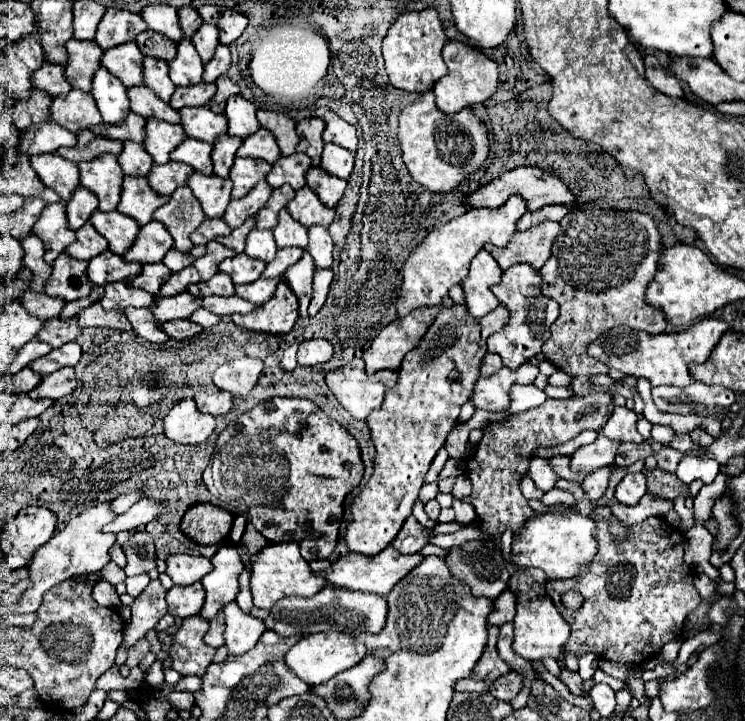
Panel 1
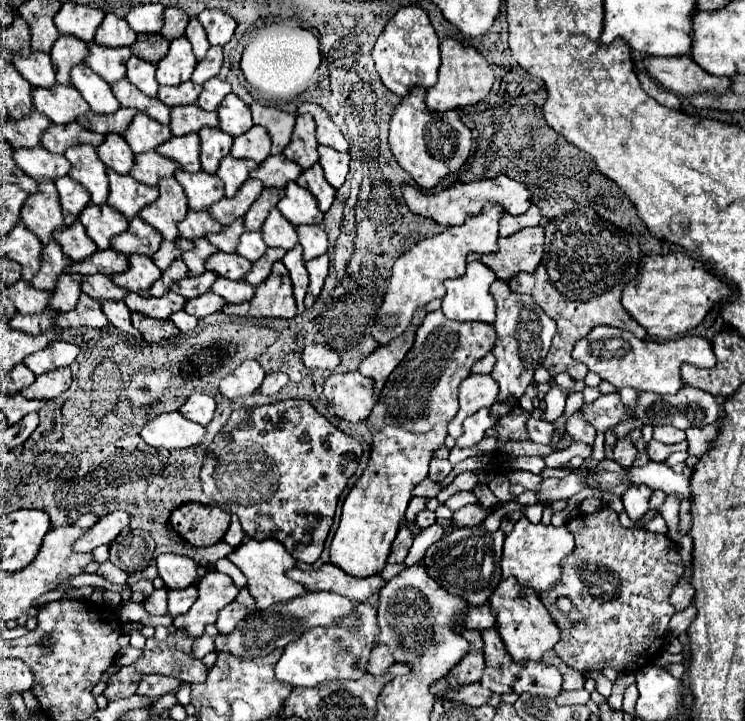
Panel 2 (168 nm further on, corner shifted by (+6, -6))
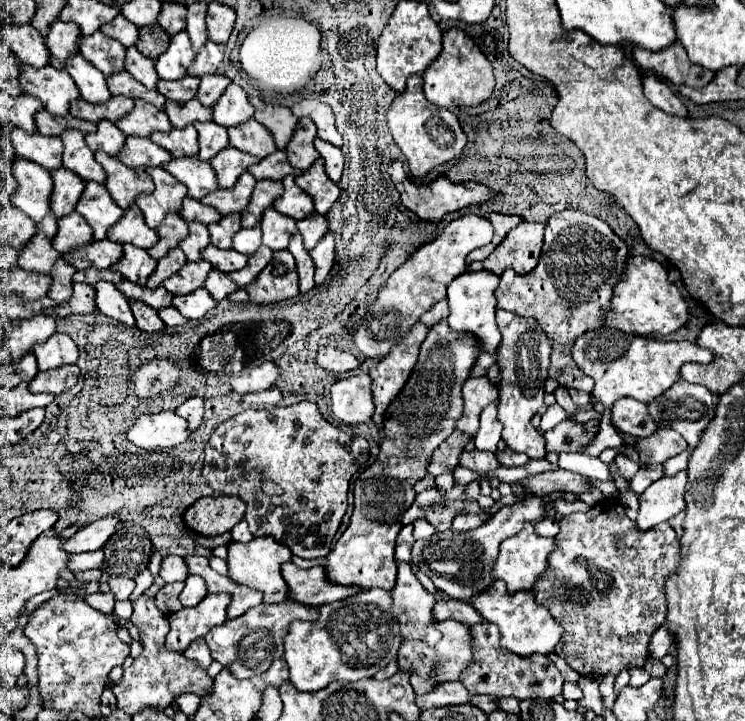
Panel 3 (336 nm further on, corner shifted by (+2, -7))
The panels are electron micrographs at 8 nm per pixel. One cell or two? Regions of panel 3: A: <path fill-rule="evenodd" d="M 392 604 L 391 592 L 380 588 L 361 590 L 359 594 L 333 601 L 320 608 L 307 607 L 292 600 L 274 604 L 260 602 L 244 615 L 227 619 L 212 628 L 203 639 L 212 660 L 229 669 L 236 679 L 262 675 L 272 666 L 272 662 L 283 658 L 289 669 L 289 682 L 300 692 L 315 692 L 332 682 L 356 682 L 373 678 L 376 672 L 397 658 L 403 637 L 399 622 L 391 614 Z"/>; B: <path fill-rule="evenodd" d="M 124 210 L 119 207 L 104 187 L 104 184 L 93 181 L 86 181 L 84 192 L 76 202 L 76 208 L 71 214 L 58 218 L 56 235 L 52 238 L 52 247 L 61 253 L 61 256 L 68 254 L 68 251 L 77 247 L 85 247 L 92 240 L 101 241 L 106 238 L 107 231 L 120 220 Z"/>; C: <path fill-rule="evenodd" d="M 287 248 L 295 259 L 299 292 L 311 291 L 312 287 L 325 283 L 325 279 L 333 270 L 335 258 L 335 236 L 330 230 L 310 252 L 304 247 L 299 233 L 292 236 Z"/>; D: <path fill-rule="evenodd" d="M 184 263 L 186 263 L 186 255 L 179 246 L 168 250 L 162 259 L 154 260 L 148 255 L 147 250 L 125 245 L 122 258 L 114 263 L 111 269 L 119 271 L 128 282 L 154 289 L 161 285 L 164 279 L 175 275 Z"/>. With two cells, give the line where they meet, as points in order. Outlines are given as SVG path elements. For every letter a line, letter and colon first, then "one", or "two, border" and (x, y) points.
A: two, border (319, 608), (314, 619), (297, 619), (287, 628), (282, 639), (283, 657)
B: two, border (74, 210), (86, 221), (91, 229), (93, 239)
C: two, border (309, 252), (308, 254), (314, 265), (315, 285)
D: two, border (157, 260), (154, 270), (146, 279), (146, 285)

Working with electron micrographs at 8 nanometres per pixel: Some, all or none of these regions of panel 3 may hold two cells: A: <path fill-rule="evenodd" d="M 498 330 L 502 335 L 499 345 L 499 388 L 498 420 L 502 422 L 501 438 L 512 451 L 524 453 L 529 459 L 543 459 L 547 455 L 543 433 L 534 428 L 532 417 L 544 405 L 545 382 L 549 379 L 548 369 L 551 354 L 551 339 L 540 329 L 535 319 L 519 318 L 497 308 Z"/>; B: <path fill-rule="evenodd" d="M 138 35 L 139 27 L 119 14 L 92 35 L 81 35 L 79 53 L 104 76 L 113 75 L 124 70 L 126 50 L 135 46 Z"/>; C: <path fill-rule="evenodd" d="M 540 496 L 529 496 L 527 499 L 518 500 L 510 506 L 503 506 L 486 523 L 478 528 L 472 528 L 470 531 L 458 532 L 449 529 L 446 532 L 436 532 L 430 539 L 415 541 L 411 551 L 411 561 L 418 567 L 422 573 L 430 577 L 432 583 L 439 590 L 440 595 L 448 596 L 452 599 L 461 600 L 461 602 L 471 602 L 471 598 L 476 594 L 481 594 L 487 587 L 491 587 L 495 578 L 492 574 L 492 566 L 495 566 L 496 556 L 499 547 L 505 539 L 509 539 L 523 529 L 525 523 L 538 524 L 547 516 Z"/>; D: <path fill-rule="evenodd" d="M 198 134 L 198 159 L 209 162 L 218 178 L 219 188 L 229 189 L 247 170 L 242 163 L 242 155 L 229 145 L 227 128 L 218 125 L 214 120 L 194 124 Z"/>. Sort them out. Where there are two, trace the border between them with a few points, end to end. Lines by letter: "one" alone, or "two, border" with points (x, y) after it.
A: one
B: two, border (98, 30), (119, 40), (127, 47)
C: one
D: two, border (228, 143), (218, 152), (208, 161)

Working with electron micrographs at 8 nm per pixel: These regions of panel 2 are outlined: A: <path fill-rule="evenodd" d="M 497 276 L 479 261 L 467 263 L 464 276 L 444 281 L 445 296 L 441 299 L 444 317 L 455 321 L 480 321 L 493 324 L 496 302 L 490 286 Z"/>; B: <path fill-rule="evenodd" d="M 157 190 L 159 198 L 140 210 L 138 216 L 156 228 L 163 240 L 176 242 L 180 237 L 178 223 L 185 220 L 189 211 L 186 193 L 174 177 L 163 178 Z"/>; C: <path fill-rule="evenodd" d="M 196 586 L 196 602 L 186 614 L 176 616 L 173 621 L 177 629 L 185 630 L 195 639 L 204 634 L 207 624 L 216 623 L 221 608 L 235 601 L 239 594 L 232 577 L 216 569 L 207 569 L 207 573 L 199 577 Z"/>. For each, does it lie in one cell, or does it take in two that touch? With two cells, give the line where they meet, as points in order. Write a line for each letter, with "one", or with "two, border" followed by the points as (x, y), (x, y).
A: one
B: one
C: one

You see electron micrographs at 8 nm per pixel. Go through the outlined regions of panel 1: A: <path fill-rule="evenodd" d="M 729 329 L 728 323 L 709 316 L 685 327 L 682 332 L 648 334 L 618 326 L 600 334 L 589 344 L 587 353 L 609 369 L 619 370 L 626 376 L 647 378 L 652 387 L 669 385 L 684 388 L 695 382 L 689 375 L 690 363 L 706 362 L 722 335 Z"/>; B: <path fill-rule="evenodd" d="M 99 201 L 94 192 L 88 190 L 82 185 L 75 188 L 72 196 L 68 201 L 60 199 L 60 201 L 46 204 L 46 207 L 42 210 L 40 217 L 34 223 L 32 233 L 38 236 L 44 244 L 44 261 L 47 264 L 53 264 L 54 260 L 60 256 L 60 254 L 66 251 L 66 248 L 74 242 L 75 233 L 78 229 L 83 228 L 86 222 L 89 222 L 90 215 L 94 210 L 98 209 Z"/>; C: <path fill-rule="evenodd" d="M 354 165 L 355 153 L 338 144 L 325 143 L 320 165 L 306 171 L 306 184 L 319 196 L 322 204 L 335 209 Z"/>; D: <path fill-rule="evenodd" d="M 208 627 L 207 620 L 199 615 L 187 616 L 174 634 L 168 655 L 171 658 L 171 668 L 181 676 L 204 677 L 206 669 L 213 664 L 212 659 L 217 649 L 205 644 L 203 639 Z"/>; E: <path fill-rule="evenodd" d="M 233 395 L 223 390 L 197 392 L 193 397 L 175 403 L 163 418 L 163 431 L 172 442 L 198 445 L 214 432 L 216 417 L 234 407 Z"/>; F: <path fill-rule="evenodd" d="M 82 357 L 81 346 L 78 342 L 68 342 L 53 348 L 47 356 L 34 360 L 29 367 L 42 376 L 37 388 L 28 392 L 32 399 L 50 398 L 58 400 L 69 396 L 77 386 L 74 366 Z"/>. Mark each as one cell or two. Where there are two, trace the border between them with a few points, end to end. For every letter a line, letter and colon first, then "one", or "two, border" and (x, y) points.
A: one
B: two, border (67, 201), (65, 208), (67, 223), (75, 232)
C: two, border (318, 165), (329, 173), (345, 180)
D: one
E: two, border (193, 397), (194, 403), (199, 409), (215, 417)
F: two, border (72, 367), (65, 366), (42, 376)

